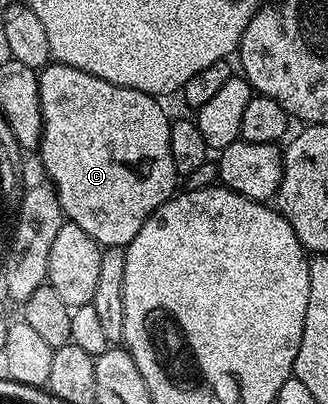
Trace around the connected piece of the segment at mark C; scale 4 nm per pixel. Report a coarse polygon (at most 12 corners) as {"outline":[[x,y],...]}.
{"outline":[[39,70],[38,156],[65,218],[126,247],[177,192],[170,117]]}

